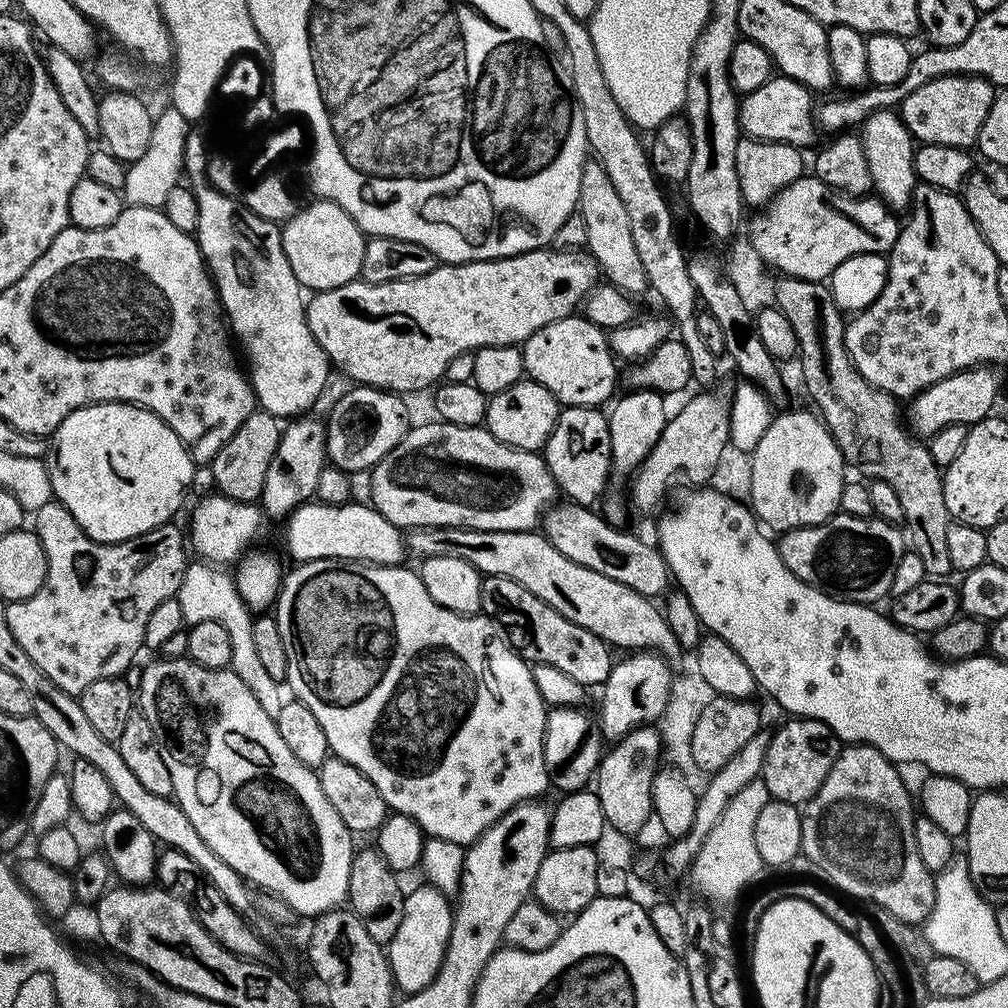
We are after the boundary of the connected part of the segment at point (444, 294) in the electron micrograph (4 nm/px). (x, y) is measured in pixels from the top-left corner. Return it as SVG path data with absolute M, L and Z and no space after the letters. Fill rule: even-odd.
M545 246L520 256L506 256L503 260L441 263L433 272L407 276L405 280L371 284L368 280L357 278L346 286L315 293L307 301L306 311L310 334L314 334L329 361L335 367L337 364L352 382L397 394L409 394L420 392L423 388L431 389L443 377L446 366L450 366L450 358L458 358L460 352L520 346L542 326L573 315L601 276L596 259L587 251L557 250Z

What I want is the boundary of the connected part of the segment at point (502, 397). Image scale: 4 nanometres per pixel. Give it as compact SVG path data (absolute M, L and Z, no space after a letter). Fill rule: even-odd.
M521 378L516 384L489 399L483 427L487 428L494 438L498 438L498 442L527 452L540 452L548 443L561 411L561 405L554 398L554 394L546 390L546 386L535 384L533 380L527 378Z

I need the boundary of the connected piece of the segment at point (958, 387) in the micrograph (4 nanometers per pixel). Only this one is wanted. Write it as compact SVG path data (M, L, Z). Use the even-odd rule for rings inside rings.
M981 366L978 368L967 368L967 370L964 372L956 372L952 376L947 376L946 379L944 379L942 382L938 382L934 386L930 386L929 388L927 388L925 392L918 393L917 396L915 396L914 399L911 401L911 404L912 404L912 424L910 420L911 431L915 433L917 437L931 438L933 434L935 434L935 432L937 432L938 430L942 430L943 428L945 428L946 426L950 426L951 424L966 424L971 426L973 424L976 424L980 420L987 420L990 413L993 411L993 409L995 409L992 407L995 406L996 395L998 395L1000 392L1000 380L992 372L995 372L995 371L993 371L993 369L988 366Z

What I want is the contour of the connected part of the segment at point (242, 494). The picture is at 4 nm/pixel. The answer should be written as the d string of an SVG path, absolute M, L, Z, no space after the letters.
M263 410L252 412L250 418L246 418L246 422L238 426L238 430L234 430L234 438L230 438L230 442L226 442L212 459L215 491L243 504L257 503L263 494L266 470L278 450L281 431L282 424L277 417Z

